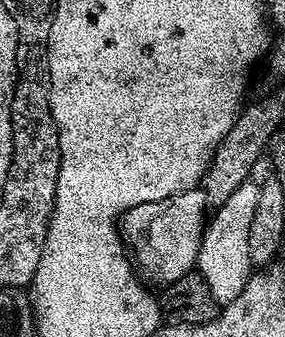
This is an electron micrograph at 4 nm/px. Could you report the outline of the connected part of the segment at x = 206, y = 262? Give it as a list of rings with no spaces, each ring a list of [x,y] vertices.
[[[249,181],[242,184],[224,203],[215,208],[210,222],[204,228],[204,240],[200,243],[198,272],[205,279],[220,305],[234,301],[234,297],[244,295],[248,274],[254,271],[250,257],[250,223],[254,221],[254,209],[258,209],[260,187]]]

